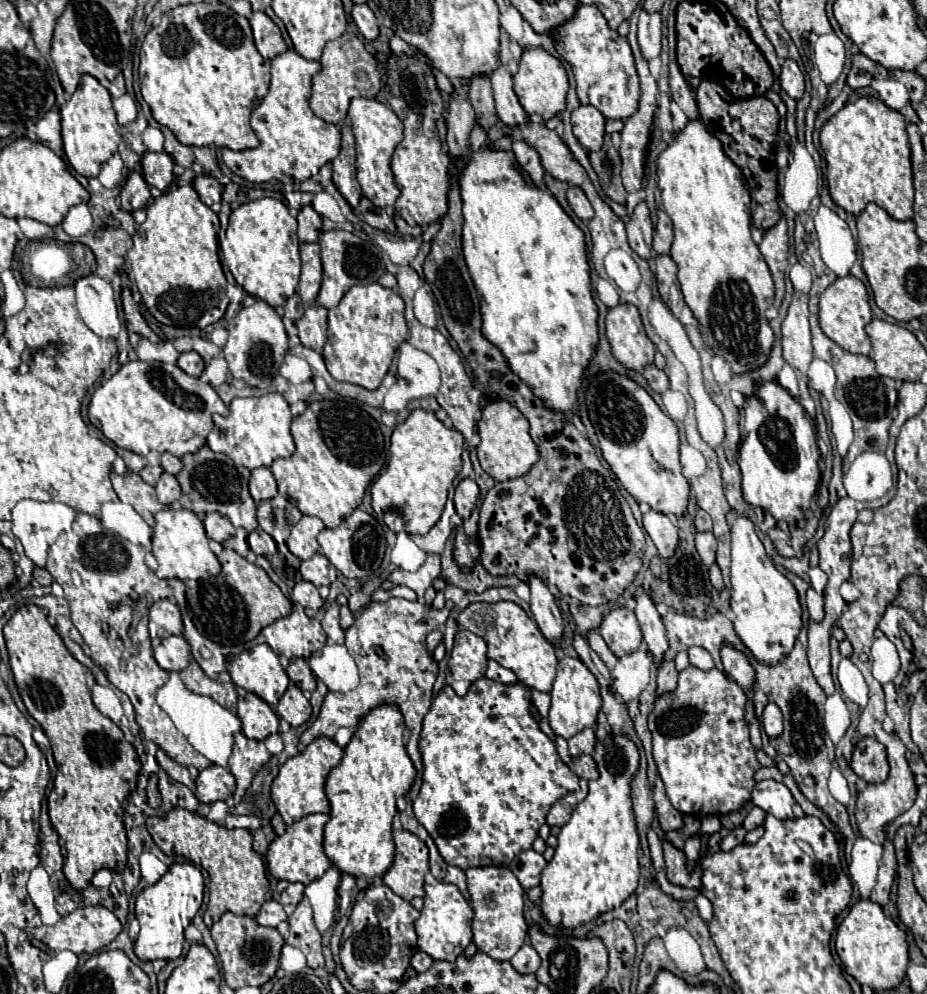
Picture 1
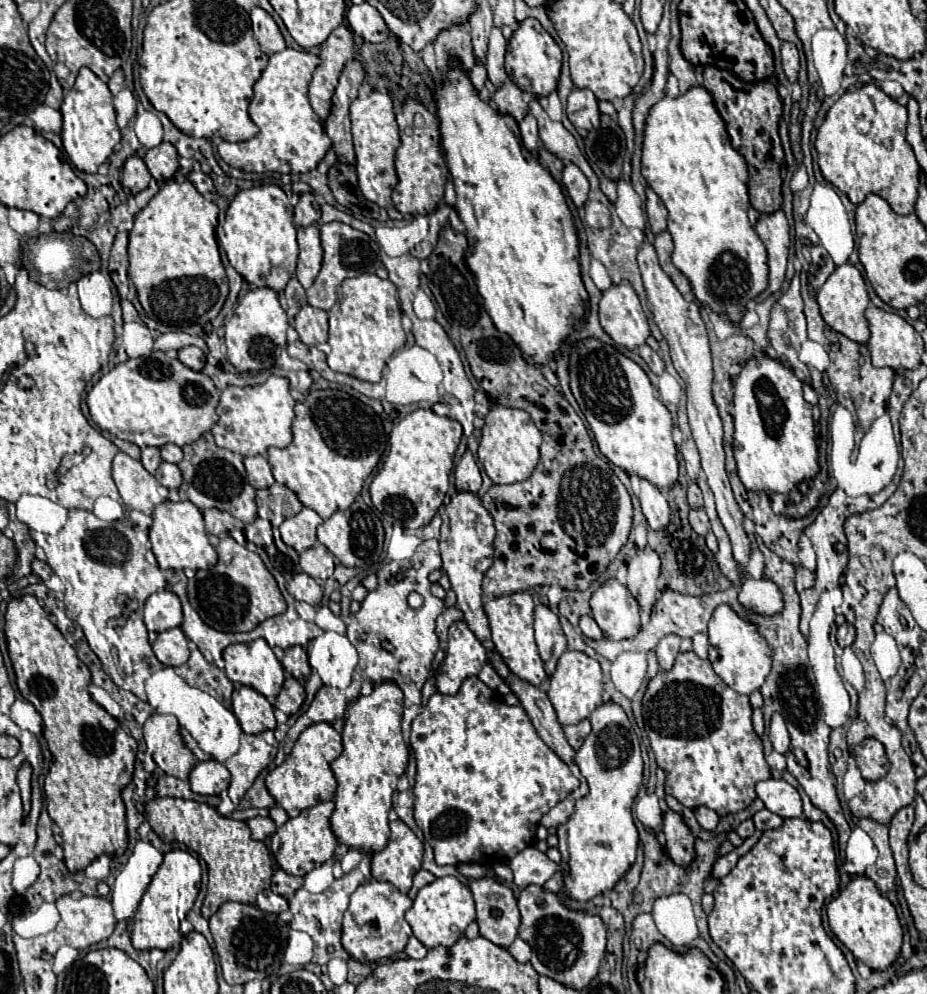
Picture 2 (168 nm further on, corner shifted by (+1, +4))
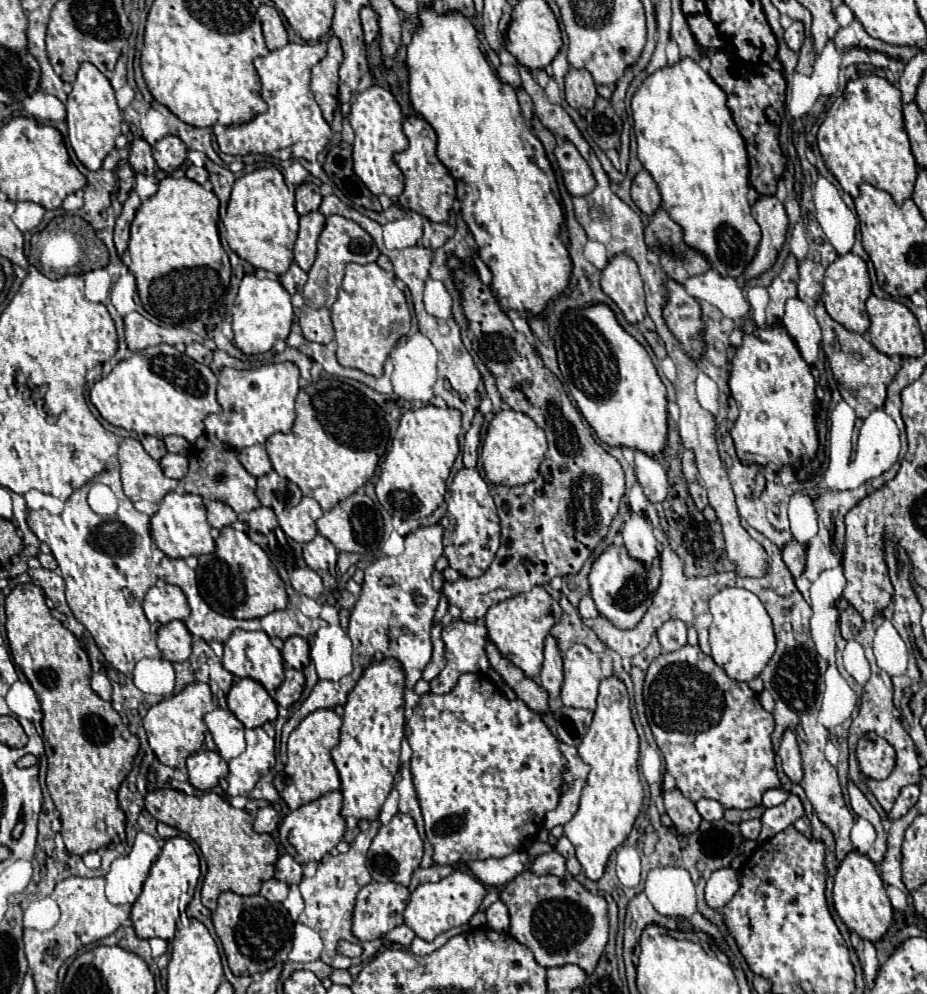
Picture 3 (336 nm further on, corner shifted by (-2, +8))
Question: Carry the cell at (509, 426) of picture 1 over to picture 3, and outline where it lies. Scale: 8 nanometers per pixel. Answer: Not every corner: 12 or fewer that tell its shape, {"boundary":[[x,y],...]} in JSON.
{"boundary":[[502,409],[488,425],[482,467],[494,485],[538,477],[544,431]]}

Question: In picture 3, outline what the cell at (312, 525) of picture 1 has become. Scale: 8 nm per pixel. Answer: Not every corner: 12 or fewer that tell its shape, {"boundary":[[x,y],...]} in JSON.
{"boundary":[[312,497],[278,517],[282,531],[298,543],[318,535],[316,519],[322,515]]}

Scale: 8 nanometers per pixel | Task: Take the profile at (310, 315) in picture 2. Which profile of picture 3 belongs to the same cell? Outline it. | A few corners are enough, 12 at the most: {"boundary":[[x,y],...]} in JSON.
{"boundary":[[328,309],[298,311],[302,335],[314,343],[330,343],[334,327]]}

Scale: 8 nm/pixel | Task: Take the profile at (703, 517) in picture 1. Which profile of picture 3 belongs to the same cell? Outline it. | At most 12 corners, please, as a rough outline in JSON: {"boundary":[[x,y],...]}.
{"boundary":[[684,449],[682,471],[688,481],[698,475],[692,449]]}

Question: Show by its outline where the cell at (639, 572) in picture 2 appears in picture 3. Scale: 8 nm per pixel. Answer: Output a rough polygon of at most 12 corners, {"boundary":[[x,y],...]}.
{"boundary":[[630,511],[622,539],[630,555],[652,565],[658,555],[654,527]]}

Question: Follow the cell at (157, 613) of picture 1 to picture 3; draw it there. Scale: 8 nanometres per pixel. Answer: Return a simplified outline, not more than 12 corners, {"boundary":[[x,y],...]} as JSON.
{"boundary":[[152,587],[144,599],[150,623],[190,615],[180,587]]}

